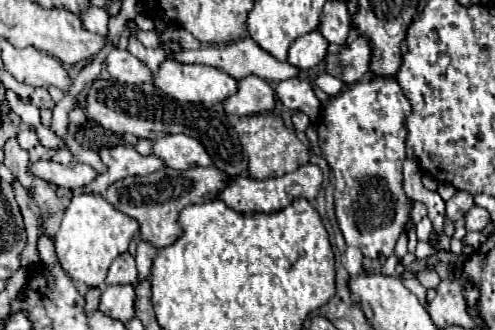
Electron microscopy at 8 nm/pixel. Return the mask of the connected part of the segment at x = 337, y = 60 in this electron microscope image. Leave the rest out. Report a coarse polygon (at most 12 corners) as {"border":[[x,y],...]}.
{"border":[[365,36],[349,46],[329,44],[327,74],[355,84],[369,70]]}

